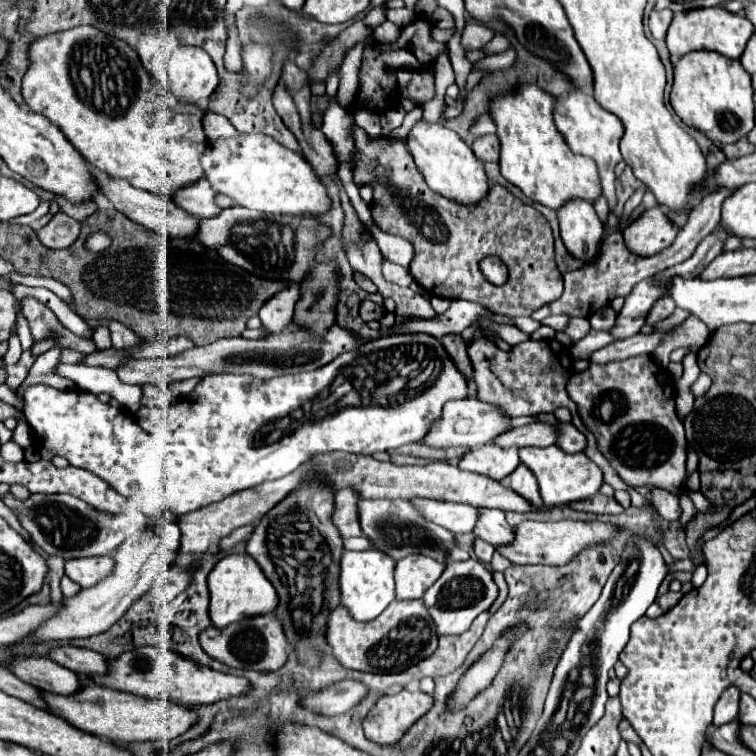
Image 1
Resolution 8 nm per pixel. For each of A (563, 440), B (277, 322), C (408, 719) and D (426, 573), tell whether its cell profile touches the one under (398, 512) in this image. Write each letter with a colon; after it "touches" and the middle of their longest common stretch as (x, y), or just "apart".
A: apart
B: apart
C: apart
D: touches (423, 555)

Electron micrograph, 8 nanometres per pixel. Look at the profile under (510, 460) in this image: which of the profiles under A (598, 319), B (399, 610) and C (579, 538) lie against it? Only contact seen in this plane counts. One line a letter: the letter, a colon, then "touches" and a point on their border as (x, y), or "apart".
A: apart
B: apart
C: apart

